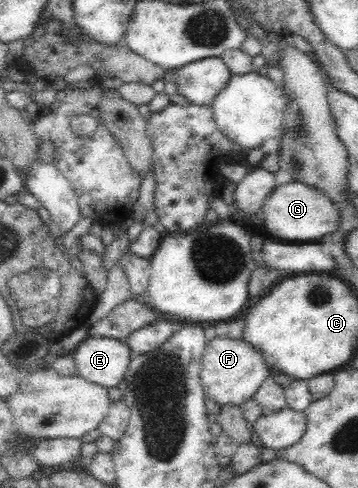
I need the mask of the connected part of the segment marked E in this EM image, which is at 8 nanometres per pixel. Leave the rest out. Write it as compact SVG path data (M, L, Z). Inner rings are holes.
M88 337L77 345L77 349L71 352L71 356L73 356L75 368L77 368L77 376L81 376L91 383L111 388L117 386L123 379L132 354L126 341L109 337Z

